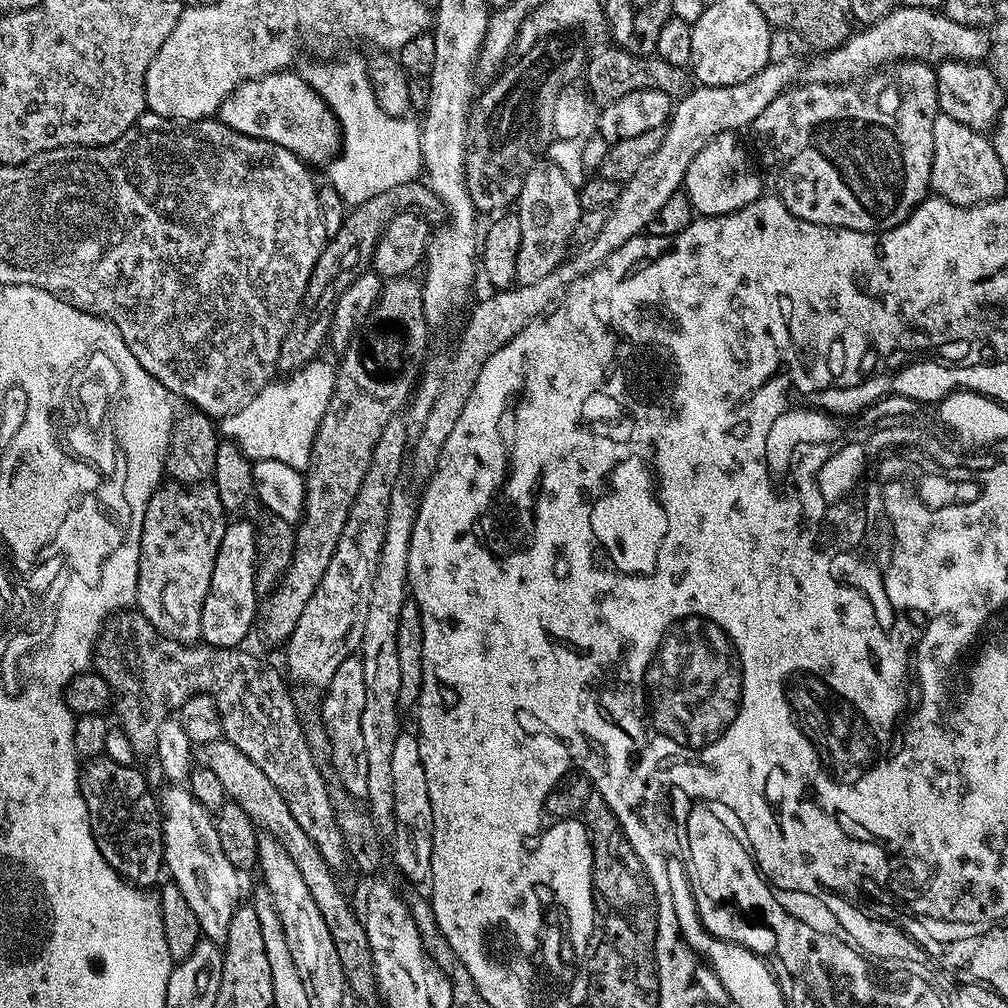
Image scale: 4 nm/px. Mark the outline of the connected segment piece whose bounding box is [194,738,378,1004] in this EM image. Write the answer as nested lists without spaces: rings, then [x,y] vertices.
[[[223,738],[199,745],[195,749],[194,760],[199,767],[210,770],[222,782],[222,790],[226,790],[229,801],[242,806],[242,810],[250,814],[261,833],[273,836],[278,846],[282,846],[282,850],[290,854],[290,859],[294,866],[298,866],[298,871],[302,874],[310,895],[314,897],[322,918],[326,918],[330,938],[334,938],[334,946],[338,950],[338,962],[342,962],[342,974],[347,991],[351,995],[353,992],[364,1004],[377,1003],[374,958],[370,942],[366,938],[363,919],[358,915],[357,909],[356,912],[352,909],[351,902],[344,897],[334,870],[326,866],[326,860],[322,858],[322,854],[318,854],[314,842],[310,842],[310,837],[302,831],[302,826],[298,826],[294,814],[290,814],[290,806],[286,806],[286,798],[278,794],[274,782],[270,782],[270,778],[266,778],[266,774],[262,774],[262,770],[258,770],[258,766],[254,766],[254,762],[250,762],[250,758],[242,754],[242,750],[238,750],[238,746]]]

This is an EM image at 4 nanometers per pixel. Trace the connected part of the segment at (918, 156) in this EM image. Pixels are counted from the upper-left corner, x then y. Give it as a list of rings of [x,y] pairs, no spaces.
[[[928,63],[925,68],[912,68],[912,96],[904,96],[904,128],[896,128],[896,116],[892,116],[892,136],[870,134],[870,130],[873,128],[877,131],[881,129],[881,125],[876,124],[876,120],[884,120],[884,116],[876,116],[876,112],[868,112],[868,108],[864,108],[865,97],[861,93],[856,93],[854,89],[855,87],[852,86],[838,84],[797,83],[780,92],[778,98],[774,98],[774,102],[770,102],[770,106],[766,106],[766,110],[762,110],[762,114],[758,114],[758,118],[750,125],[750,133],[752,132],[753,138],[756,139],[757,153],[755,152],[755,155],[758,157],[763,179],[770,189],[771,195],[779,198],[786,206],[786,210],[790,210],[790,214],[794,214],[806,222],[825,224],[831,228],[849,228],[859,232],[884,232],[888,228],[901,224],[930,192],[932,159],[934,158],[934,118],[941,115],[938,90],[936,89],[936,68],[931,63]]]

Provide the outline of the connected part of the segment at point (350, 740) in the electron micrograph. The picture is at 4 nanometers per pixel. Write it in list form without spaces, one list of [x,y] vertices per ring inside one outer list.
[[[351,656],[338,666],[323,693],[318,711],[328,735],[327,755],[332,756],[332,768],[336,771],[339,787],[357,798],[366,797],[366,746],[362,743],[362,705],[366,702],[366,682],[362,660]]]

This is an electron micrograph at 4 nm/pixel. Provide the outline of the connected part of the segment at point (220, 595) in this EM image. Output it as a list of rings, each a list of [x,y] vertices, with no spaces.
[[[250,519],[236,520],[227,525],[218,546],[210,590],[202,606],[203,643],[210,648],[238,648],[258,620],[256,595],[256,525]]]

